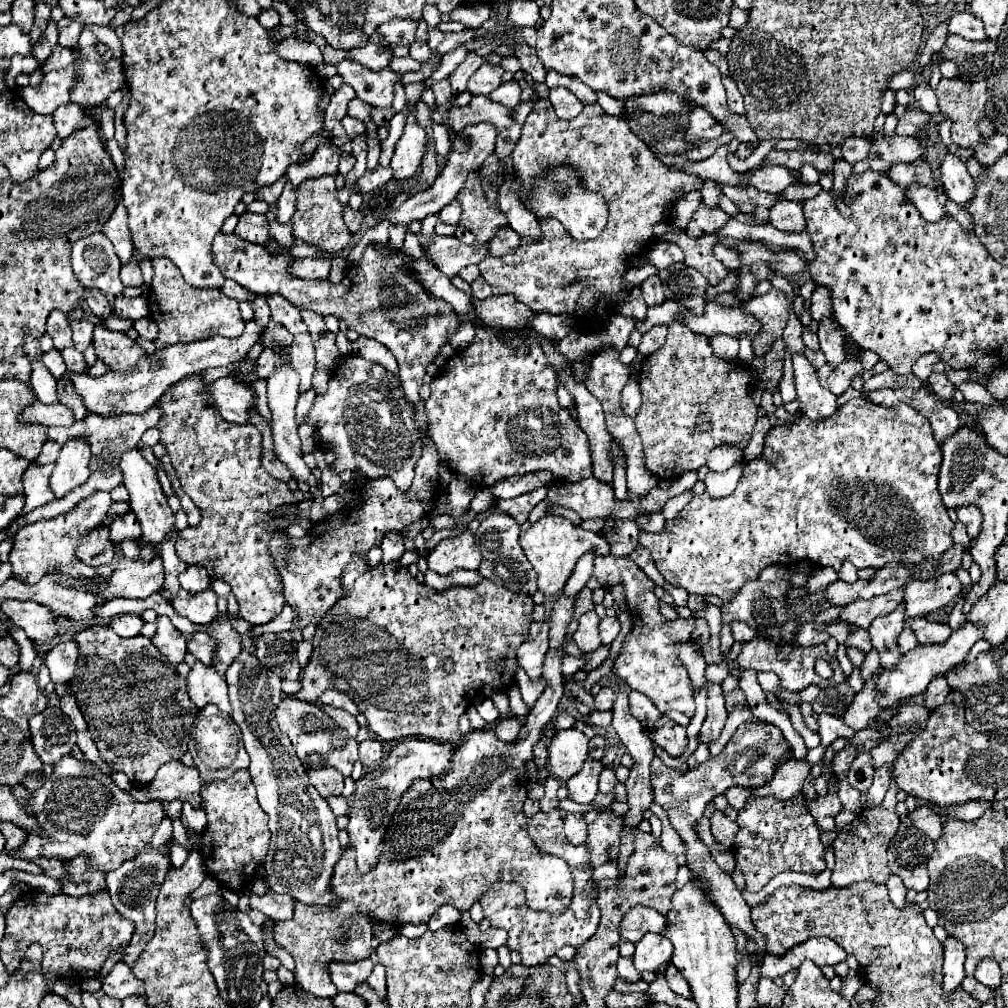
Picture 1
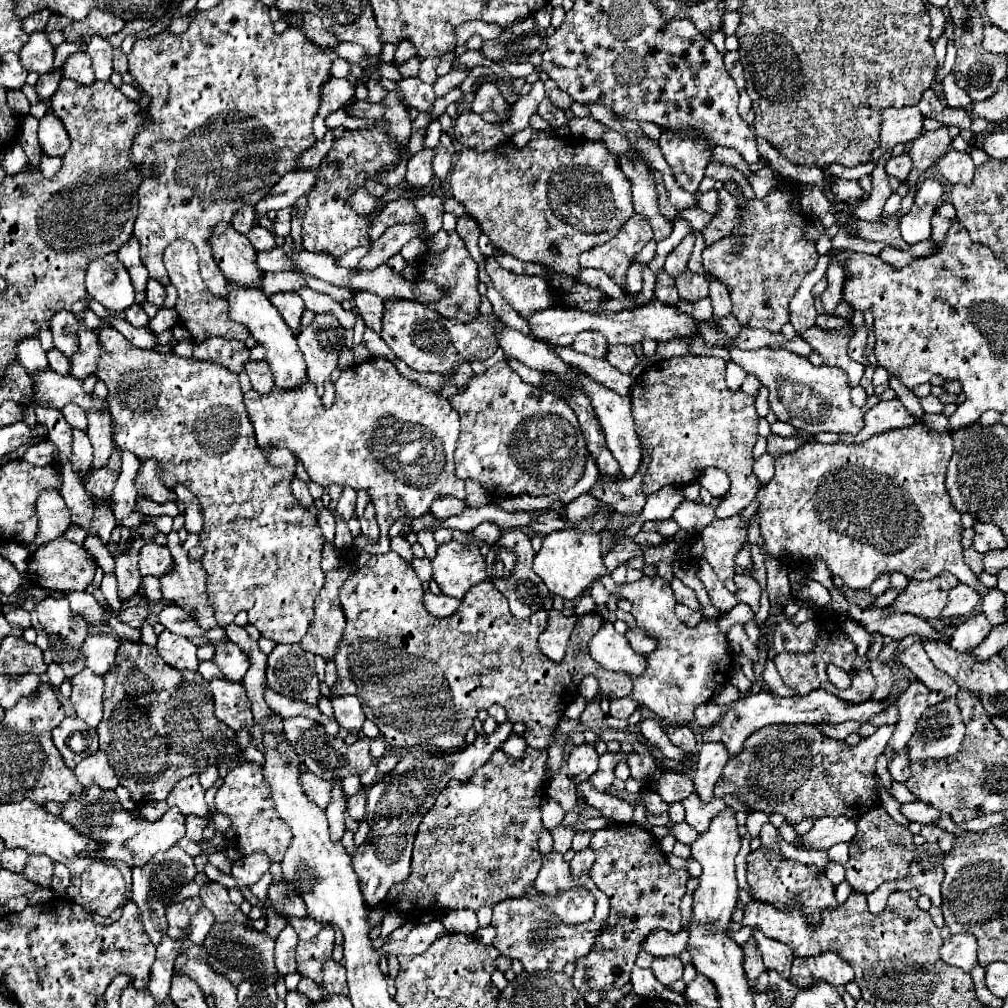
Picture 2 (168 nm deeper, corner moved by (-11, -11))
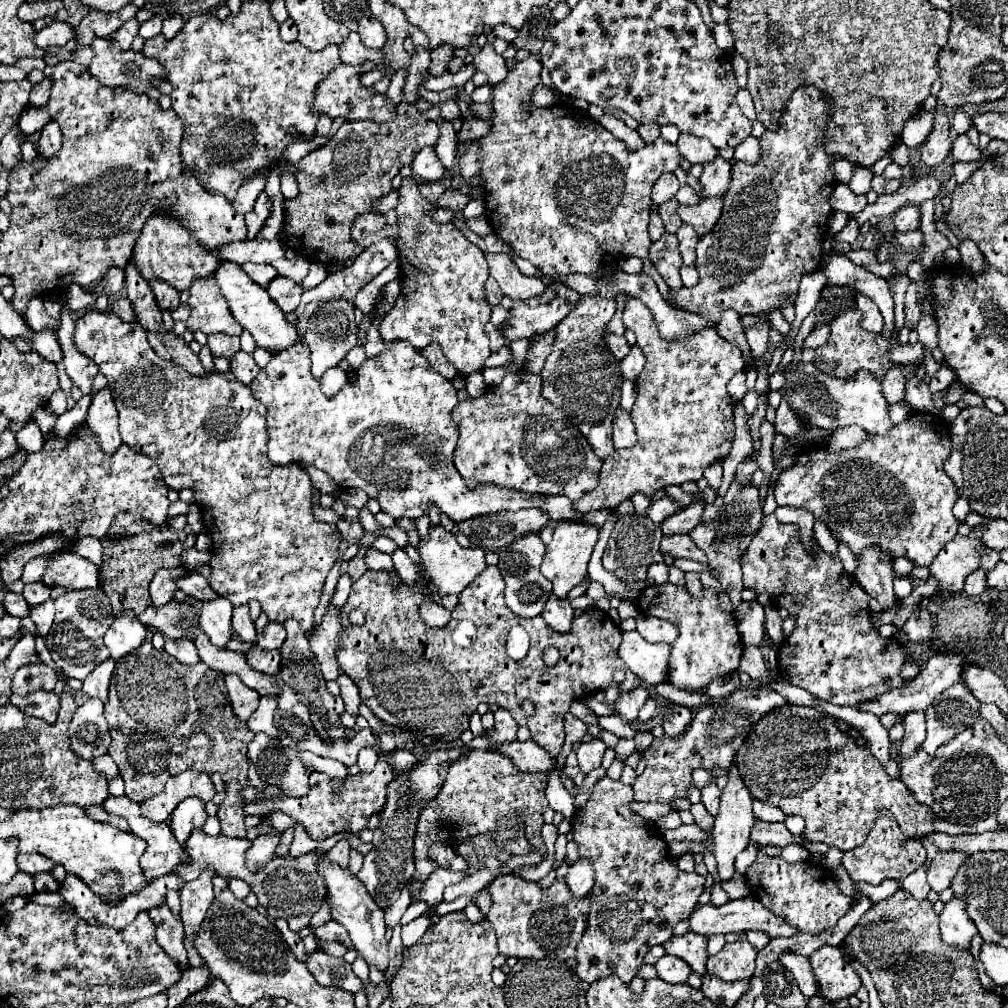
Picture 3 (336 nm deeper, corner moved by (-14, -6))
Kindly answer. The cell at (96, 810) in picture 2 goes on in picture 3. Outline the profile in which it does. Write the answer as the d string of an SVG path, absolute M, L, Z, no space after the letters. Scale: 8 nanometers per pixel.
M185 798L171 814L171 820L173 820L171 826L173 836L177 838L179 844L183 844L193 828L203 828L207 820L205 802L199 802L199 798Z

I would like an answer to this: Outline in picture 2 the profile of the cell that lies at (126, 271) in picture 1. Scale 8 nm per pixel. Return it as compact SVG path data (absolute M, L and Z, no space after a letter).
M150 279L148 285L146 285L146 301L152 303L152 305L156 305L156 307L160 307L162 301L164 301L164 297L166 297L164 285L162 283L156 283L154 279Z

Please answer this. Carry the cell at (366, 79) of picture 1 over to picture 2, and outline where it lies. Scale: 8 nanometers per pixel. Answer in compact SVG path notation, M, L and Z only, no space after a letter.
M418 77L396 81L396 95L400 95L404 107L416 107L418 111L430 111L436 99L432 85L422 83Z

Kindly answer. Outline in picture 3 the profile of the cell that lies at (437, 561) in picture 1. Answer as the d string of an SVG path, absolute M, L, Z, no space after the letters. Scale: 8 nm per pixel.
M441 524L431 526L429 528L429 538L421 538L419 540L419 556L421 556L421 566L425 568L425 574L429 580L433 580L433 584L437 586L437 594L449 596L455 594L459 596L485 568L485 552L481 548L461 548L455 540L453 532L447 532Z

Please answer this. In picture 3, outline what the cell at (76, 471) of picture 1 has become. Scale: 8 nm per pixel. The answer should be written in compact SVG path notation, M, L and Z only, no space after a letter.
M109 388L93 394L85 424L99 438L99 444L107 454L113 454L121 446L121 436L117 430L117 410Z

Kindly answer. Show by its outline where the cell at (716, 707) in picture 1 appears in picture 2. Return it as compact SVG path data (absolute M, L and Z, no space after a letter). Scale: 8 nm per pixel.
M702 743L698 753L698 771L694 775L694 785L698 797L708 803L712 799L712 787L722 775L724 765L728 763L728 749L724 743Z

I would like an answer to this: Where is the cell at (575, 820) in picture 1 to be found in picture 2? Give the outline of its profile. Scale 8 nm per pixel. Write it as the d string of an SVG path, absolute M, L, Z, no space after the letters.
M588 847L588 849L578 851L578 853L574 855L574 859L570 861L572 877L580 877L582 873L588 873L588 871L590 871L590 867L592 867L592 863L594 863L594 859L596 859L596 853L592 853L592 851L590 851L590 847Z

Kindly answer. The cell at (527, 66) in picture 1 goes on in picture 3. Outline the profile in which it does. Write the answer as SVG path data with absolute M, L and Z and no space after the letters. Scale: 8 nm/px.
M647 122L647 124L641 124L639 126L639 134L641 134L641 138L645 140L645 142L653 142L655 138L659 138L659 124L653 124L653 122Z

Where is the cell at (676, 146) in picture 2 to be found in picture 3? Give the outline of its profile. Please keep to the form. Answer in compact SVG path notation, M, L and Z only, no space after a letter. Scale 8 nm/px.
M529 56L525 58L523 62L517 62L515 68L509 70L509 76L497 84L493 88L493 110L495 110L495 116L491 120L491 132L479 142L479 144L471 144L465 154L459 158L459 170L463 174L465 180L471 180L473 176L483 176L485 178L485 184L483 184L483 192L485 192L485 208L491 210L491 226L495 230L495 234L505 240L513 252L525 260L529 260L531 264L535 264L545 276L549 278L565 278L569 274L593 274L597 272L597 268L603 264L603 266L617 266L619 262L623 262L625 258L629 256L637 256L641 260L647 258L647 252L649 252L649 246L651 246L651 238L647 234L647 226L649 226L649 204L651 204L651 188L653 184L657 182L657 178L663 174L663 172L673 172L675 168L679 168L679 150L675 144L669 144L667 140L663 138L657 138L655 142L651 144L645 144L643 148L631 152L621 140L617 140L611 132L607 132L597 120L593 120L591 116L583 116L587 112L575 108L573 104L563 104L563 102L557 102L553 106L547 106L547 108L537 108L531 100L533 96L533 90L541 84L541 60L539 56Z

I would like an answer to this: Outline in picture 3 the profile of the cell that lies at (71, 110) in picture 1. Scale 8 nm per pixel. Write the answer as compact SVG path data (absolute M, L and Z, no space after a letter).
M51 120L43 130L41 130L41 140L39 140L39 154L43 160L53 158L61 148L61 130L59 126Z

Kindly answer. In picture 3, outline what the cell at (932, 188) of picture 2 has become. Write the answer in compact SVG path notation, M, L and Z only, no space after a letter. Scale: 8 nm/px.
M907 204L895 212L893 226L897 232L911 232L911 230L919 228L919 220L921 220L919 208L913 204Z

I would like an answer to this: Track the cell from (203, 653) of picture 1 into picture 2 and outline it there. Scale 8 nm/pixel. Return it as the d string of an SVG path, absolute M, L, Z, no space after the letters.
M230 641L216 645L216 653L214 653L212 661L220 667L220 671L224 673L224 677L228 681L242 681L244 673L250 667L248 657L240 651L240 647L236 643L230 643Z

